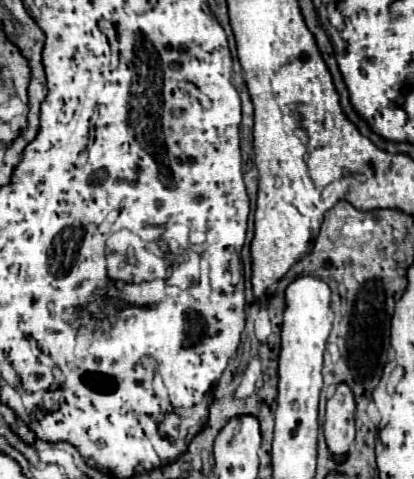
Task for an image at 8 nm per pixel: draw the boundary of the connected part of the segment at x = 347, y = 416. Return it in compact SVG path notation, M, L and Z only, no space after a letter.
M339 383L335 395L327 401L327 415L323 423L327 445L337 461L345 459L351 443L355 441L355 407L353 391L349 391L345 383Z

